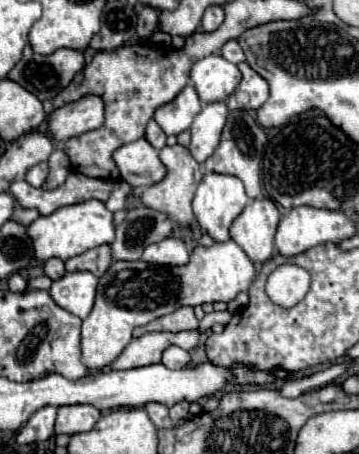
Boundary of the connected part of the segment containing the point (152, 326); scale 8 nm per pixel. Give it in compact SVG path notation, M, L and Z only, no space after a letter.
M182 306L180 310L174 310L168 316L156 318L146 326L140 326L134 330L134 336L142 336L148 332L180 332L180 330L196 330L198 320L194 316L194 310L190 306Z

